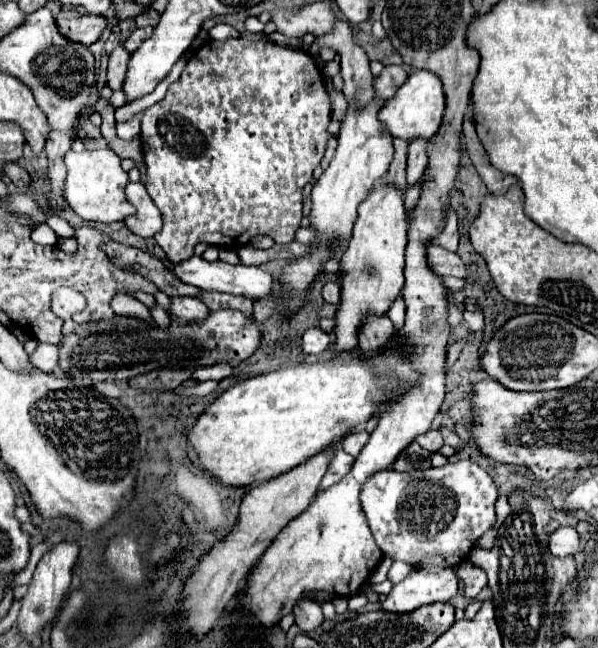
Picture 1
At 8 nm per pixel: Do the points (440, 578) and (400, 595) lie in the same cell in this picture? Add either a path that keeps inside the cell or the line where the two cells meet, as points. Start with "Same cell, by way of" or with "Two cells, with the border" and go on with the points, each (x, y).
Same cell, by way of (408, 598)

